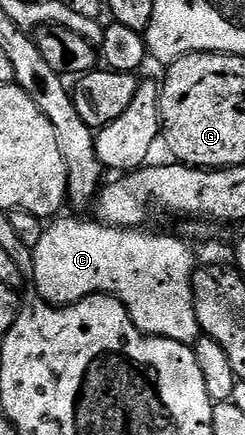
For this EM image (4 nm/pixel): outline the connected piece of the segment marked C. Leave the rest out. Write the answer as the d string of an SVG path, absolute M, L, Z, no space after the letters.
M72 216L76 218L57 217L55 220L49 221L45 225L42 232L42 240L38 240L38 244L32 250L32 269L30 271L30 282L36 285L35 293L44 302L48 302L52 306L73 306L75 302L81 302L83 298L91 298L94 294L107 294L113 298L118 298L120 303L128 310L128 315L132 318L132 323L138 327L146 336L153 338L172 338L176 342L185 344L195 343L196 339L201 337L202 331L198 324L198 316L194 312L194 304L192 303L192 275L197 269L198 263L192 255L192 250L180 238L167 238L164 234L147 234L144 228L125 228L123 226L106 226L99 220L91 220L92 222L83 222L83 217Z

